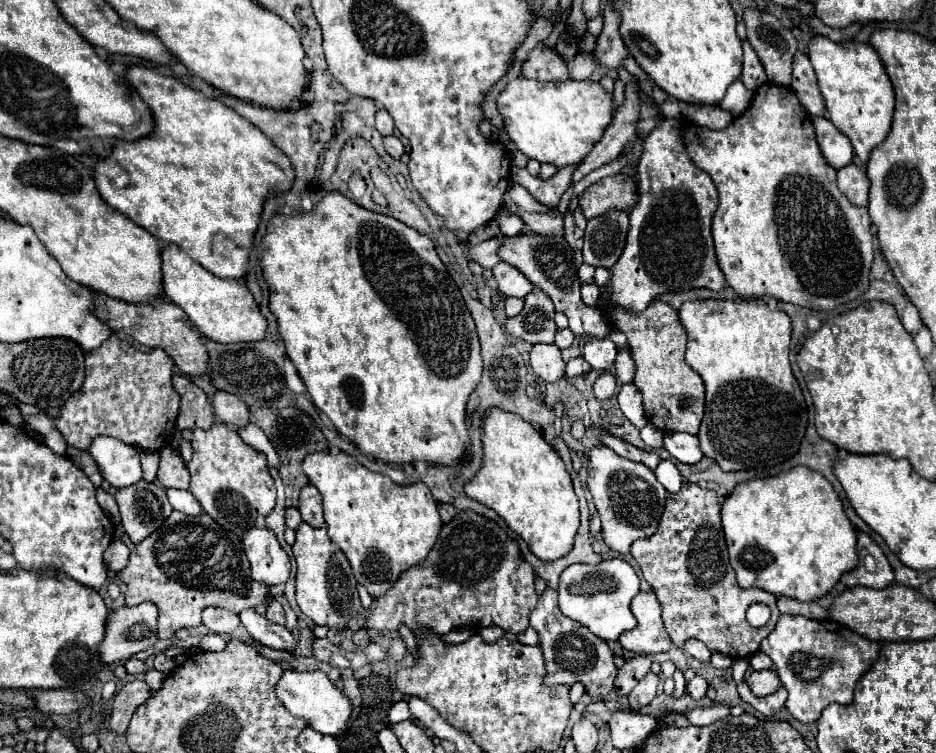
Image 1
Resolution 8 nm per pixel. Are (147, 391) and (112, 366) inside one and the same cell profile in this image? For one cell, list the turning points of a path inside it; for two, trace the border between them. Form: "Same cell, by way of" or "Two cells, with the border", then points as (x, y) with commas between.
Same cell, by way of (137, 380)

